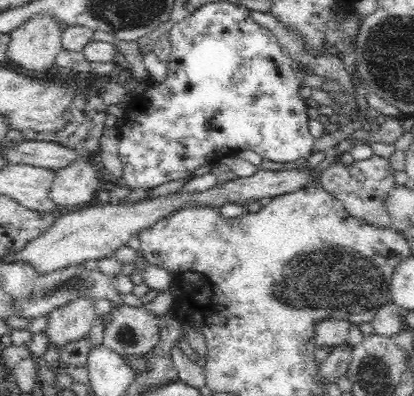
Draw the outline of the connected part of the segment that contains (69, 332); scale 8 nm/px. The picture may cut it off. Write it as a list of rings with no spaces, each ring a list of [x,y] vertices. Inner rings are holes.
[[[76,297],[70,303],[54,308],[47,318],[45,334],[49,345],[64,347],[71,341],[88,337],[96,321],[94,300],[87,297]]]

